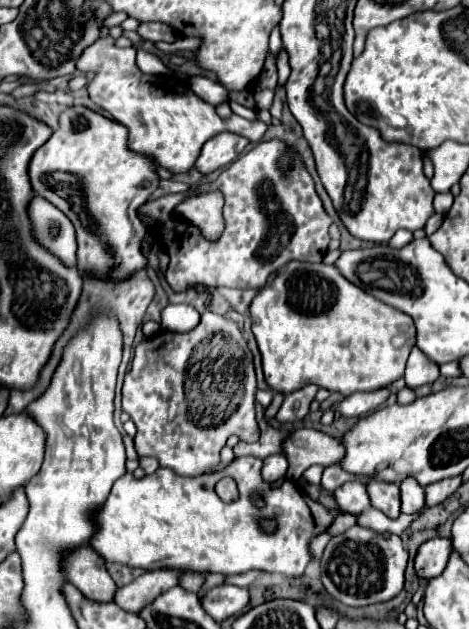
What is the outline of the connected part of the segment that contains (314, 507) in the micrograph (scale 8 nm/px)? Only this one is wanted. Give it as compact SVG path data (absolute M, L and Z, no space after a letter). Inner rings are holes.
M238 457L226 469L218 473L202 475L198 479L182 479L174 475L174 471L162 469L162 467L158 467L156 473L152 475L144 475L142 479L136 479L132 473L124 473L120 479L116 479L106 503L92 517L96 531L90 539L90 547L98 551L98 555L104 557L106 561L122 563L128 567L140 567L144 571L152 571L160 567L178 567L178 569L190 569L190 571L236 575L250 569L262 569L262 571L280 573L286 577L302 577L306 565L312 559L308 549L310 539L326 531L340 511L328 511L320 503L312 501L306 495L306 491L290 479L282 479L278 485L264 481L260 475L260 467L262 463L256 457ZM224 475L230 475L236 481L240 491L238 501L224 503L216 495L214 485ZM252 495L260 495L264 501L264 507L256 507L252 503ZM264 517L274 517L278 523L278 529L272 535L262 533L258 527L258 521Z

